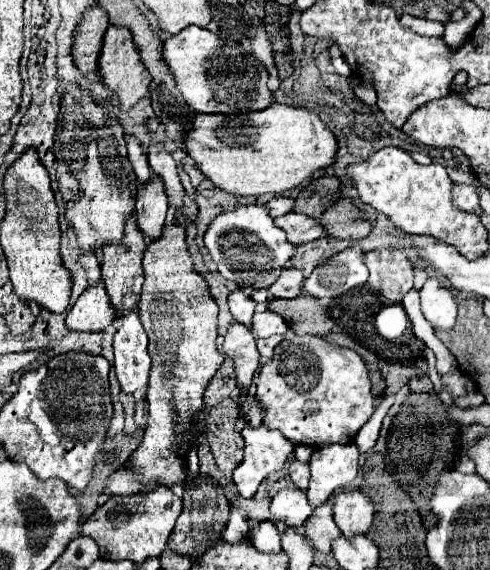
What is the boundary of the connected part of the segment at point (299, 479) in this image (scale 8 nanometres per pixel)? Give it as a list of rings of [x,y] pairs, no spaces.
[[[292,460],[290,462],[290,478],[292,478],[292,484],[300,486],[302,490],[308,488],[308,480],[310,480],[310,466],[306,462],[300,462],[300,460]]]

